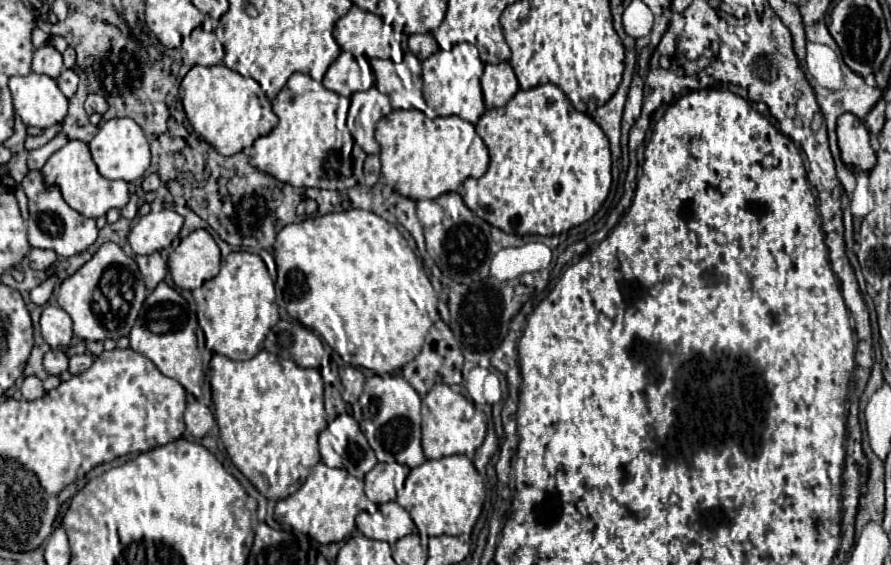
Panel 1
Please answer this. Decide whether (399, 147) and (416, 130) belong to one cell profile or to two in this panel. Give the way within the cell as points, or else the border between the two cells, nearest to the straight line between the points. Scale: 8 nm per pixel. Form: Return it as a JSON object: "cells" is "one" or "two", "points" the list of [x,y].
{"cells":"one","points":[[414,145]]}

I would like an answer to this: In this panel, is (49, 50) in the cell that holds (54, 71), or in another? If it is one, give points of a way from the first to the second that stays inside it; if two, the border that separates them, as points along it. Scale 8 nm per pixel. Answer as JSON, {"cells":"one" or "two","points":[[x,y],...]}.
{"cells":"one","points":[[47,62]]}

